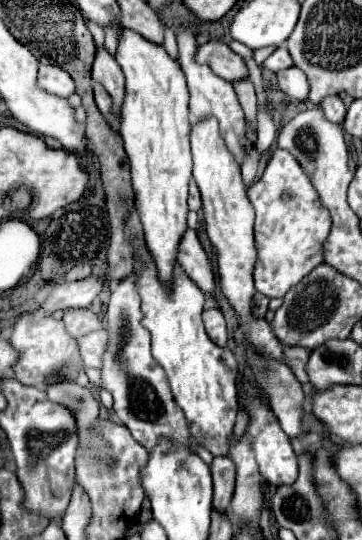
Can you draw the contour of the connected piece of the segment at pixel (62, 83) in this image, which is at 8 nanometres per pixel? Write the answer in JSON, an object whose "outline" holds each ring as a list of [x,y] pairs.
{"outline":[[[40,65],[38,87],[58,97],[68,97],[70,93],[74,93],[72,77],[56,65]]]}

